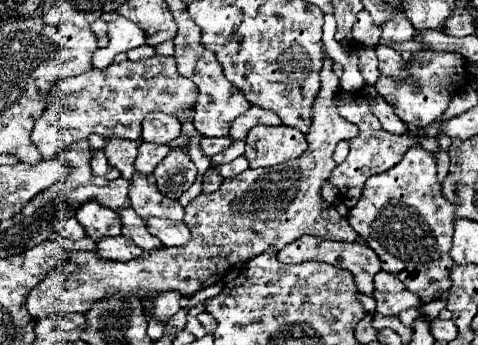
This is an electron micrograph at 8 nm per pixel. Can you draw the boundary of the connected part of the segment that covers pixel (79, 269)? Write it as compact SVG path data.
M325 55L325 65L321 69L321 91L313 103L313 125L307 133L307 143L309 149L305 151L305 155L291 159L289 163L281 163L277 167L265 167L265 169L247 169L241 175L237 175L235 179L225 179L221 183L221 187L209 195L201 195L197 199L193 199L187 209L185 209L185 217L183 221L189 225L193 239L187 245L181 247L163 247L159 251L153 253L143 253L133 261L127 263L113 263L113 261L105 261L101 259L97 253L93 251L69 251L67 253L67 261L59 267L55 267L53 271L49 271L49 275L31 289L29 297L27 297L27 311L31 313L31 317L41 319L41 317L49 317L49 315L65 315L65 313L85 313L89 311L91 303L97 299L103 299L109 295L109 291L121 291L121 293L129 293L135 291L135 295L139 295L141 299L145 299L151 291L181 291L181 295L193 295L199 289L213 285L217 281L223 279L223 273L229 271L229 265L235 265L237 261L249 261L255 255L263 253L269 247L275 249L283 249L287 243L303 237L303 235L315 235L321 239L331 239L331 241L355 241L357 233L353 231L353 227L349 225L349 221L345 217L341 217L335 207L331 203L327 203L321 197L321 187L323 183L329 179L329 173L335 169L335 161L333 161L333 151L335 145L343 139L351 137L351 123L345 121L333 105L335 93L339 91L339 79L333 75L331 71L331 59Z

